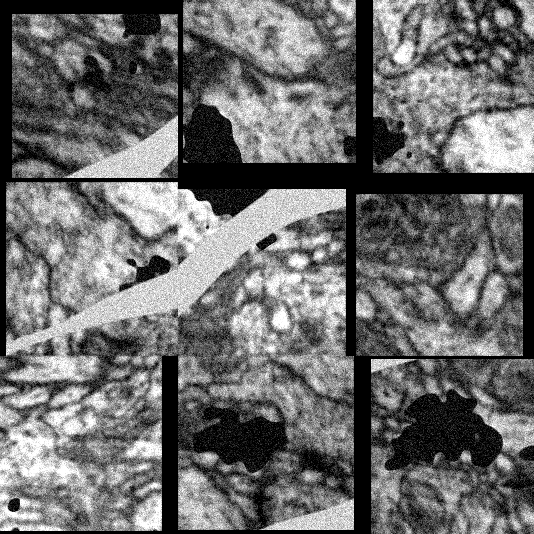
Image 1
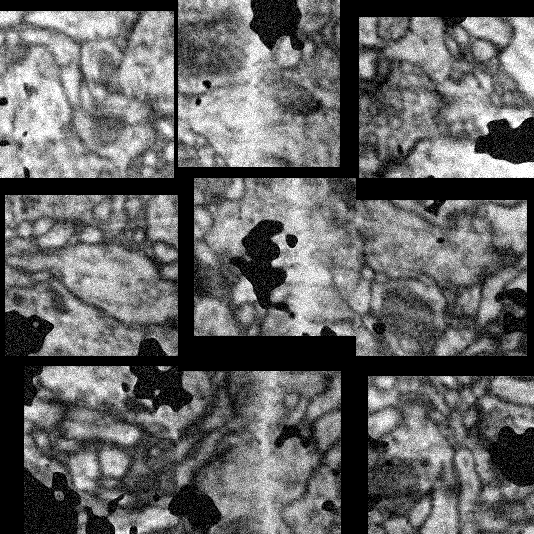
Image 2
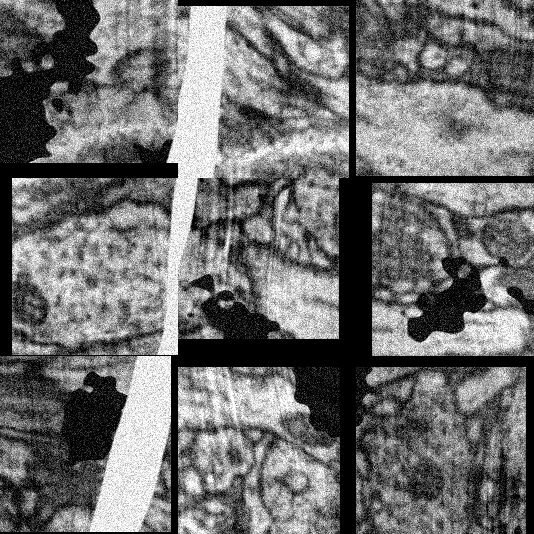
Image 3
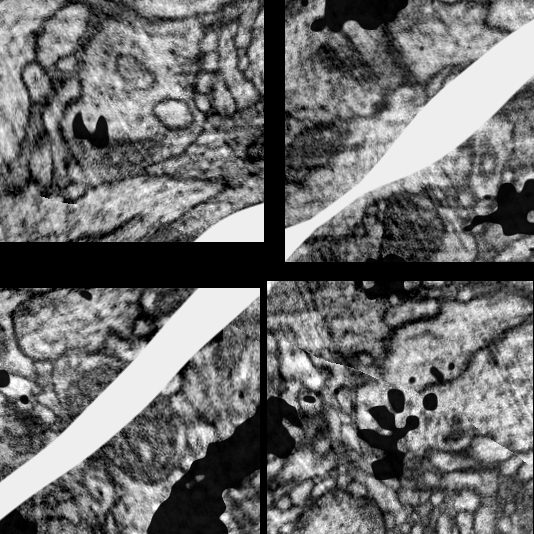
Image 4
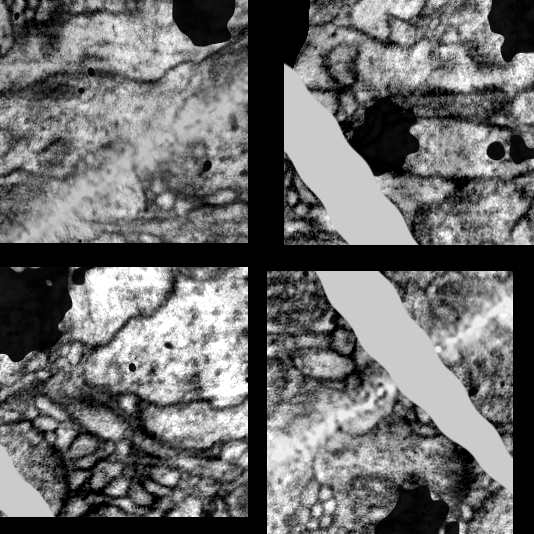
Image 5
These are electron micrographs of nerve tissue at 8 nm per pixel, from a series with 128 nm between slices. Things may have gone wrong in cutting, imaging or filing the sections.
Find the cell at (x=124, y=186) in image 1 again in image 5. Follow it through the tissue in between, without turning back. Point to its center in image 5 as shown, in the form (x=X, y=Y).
(x=453, y=149)

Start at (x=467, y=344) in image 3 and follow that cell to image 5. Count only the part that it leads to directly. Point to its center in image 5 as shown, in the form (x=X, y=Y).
(x=98, y=305)

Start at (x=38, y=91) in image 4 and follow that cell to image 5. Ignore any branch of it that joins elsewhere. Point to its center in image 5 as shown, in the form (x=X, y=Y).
(x=399, y=32)

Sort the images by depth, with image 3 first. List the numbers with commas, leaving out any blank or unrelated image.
3, 5, 4, 2, 1

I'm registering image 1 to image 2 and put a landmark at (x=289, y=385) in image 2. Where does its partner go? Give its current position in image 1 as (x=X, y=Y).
(x=313, y=244)

